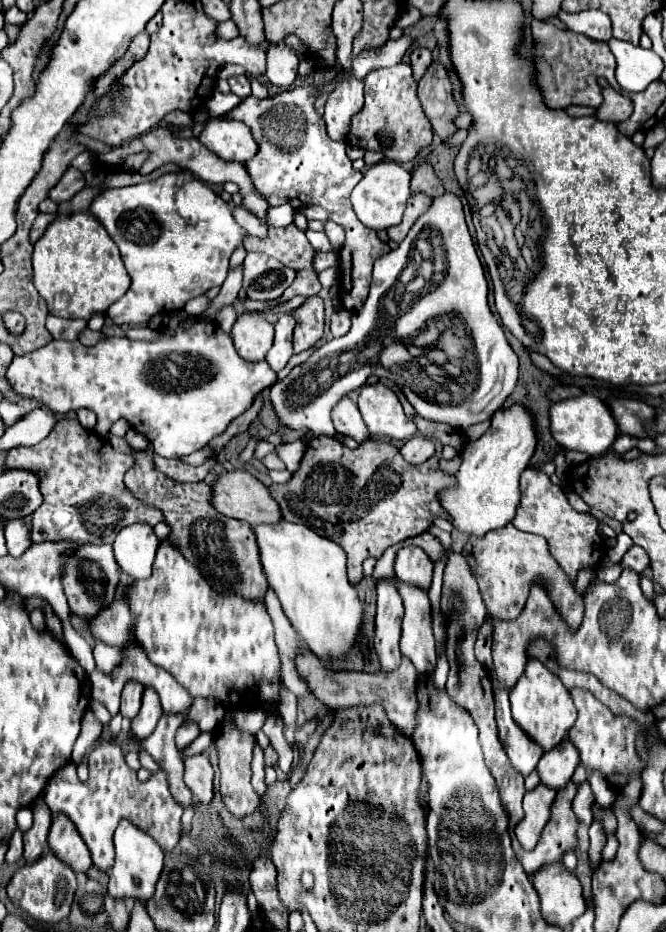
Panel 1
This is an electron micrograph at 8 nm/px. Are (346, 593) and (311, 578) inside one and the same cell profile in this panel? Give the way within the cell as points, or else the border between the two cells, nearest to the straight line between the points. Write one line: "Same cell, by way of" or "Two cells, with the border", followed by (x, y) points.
Same cell, by way of (329, 586)

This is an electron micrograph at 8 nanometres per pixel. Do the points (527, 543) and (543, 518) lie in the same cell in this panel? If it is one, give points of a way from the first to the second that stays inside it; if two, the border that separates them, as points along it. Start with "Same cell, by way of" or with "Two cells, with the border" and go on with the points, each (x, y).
Two cells, with the border (512, 523), (518, 530), (543, 536), (548, 543), (548, 550), (558, 563), (558, 566), (574, 581)

